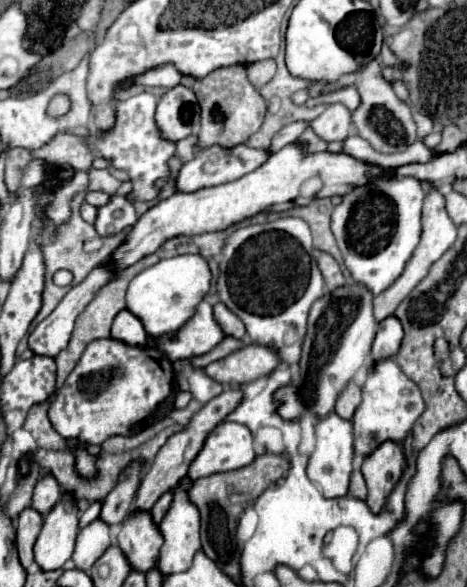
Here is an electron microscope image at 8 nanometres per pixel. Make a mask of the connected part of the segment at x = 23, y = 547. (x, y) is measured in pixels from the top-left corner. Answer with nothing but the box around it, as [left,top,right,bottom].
[16,508,44,568]

